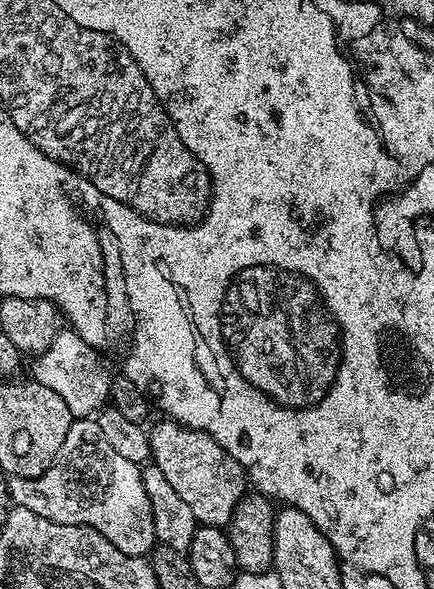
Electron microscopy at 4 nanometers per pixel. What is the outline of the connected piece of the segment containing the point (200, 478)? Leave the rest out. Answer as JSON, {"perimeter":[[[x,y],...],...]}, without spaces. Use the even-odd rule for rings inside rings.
{"perimeter":[[[164,422],[155,424],[148,432],[152,466],[158,467],[163,477],[167,477],[167,482],[174,487],[175,493],[183,497],[183,501],[191,508],[191,513],[195,513],[200,526],[228,528],[231,513],[235,513],[235,505],[239,505],[247,490],[245,469],[239,465],[239,461],[235,461],[235,457],[231,457],[231,453],[227,453],[227,449],[223,449],[223,445],[216,443],[207,433],[184,427],[182,423]]]}

